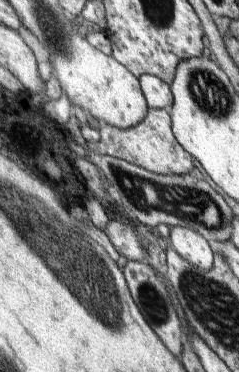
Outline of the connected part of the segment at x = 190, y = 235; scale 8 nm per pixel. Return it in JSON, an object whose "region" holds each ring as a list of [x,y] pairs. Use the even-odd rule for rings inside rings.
{"region":[[[173,226],[170,228],[170,237],[166,241],[175,248],[175,251],[190,264],[202,270],[210,270],[214,264],[215,249],[200,233],[183,226]]]}

